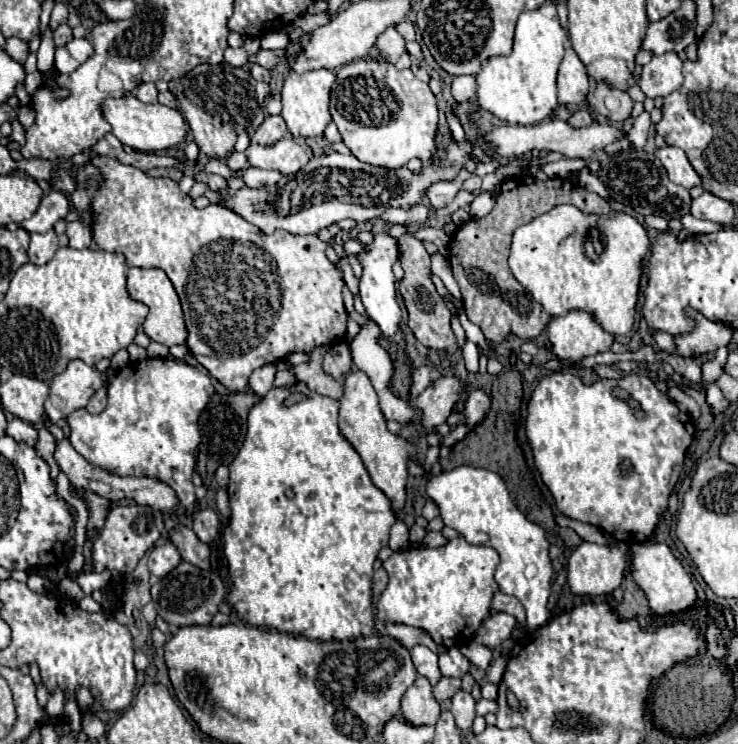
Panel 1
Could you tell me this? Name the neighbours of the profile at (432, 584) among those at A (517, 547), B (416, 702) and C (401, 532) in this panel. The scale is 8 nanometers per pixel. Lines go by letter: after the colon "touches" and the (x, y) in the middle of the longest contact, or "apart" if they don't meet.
A: touches (489, 547)
B: apart
C: touches (401, 549)

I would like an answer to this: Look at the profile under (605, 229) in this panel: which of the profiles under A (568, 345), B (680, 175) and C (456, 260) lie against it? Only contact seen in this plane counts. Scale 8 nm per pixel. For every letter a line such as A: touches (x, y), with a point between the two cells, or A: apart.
A: touches (591, 313)
B: apart
C: touches (526, 223)

